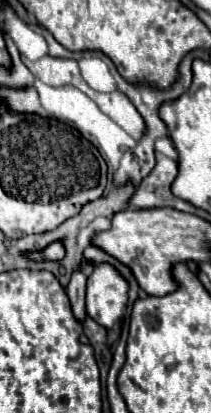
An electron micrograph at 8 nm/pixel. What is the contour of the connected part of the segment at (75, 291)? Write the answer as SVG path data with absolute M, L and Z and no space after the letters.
M79 265L73 275L71 275L71 281L69 281L69 287L67 287L67 295L71 299L71 305L73 305L73 313L79 321L83 321L85 317L85 271L83 271L83 265Z

